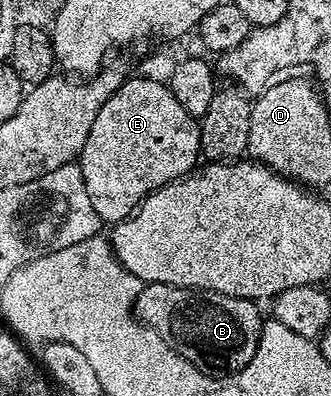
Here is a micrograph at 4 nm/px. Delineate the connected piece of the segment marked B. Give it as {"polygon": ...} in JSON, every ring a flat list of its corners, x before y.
{"polygon":[[147,283,133,297,133,313,147,328,153,330,173,351,180,353,202,373,230,375,248,365,259,346,264,318,254,300,210,293,207,289,182,289,169,283]]}

